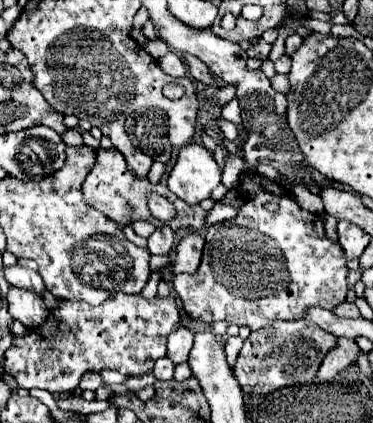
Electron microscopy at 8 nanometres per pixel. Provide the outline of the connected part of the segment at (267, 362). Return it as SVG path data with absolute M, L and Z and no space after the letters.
M275 320L275 324L255 330L243 342L243 348L235 362L235 376L245 392L269 394L271 390L311 384L315 382L317 370L325 354L335 346L335 336L321 330L311 320Z

